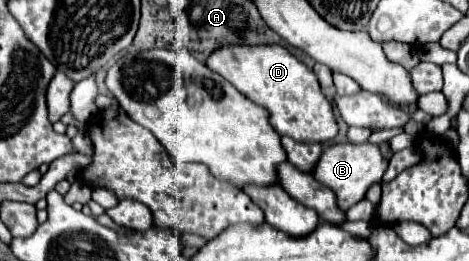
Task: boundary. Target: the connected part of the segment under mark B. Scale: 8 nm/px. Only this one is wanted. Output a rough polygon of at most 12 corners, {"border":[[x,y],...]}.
{"border":[[337,143],[313,177],[347,211],[383,179],[381,145]]}

